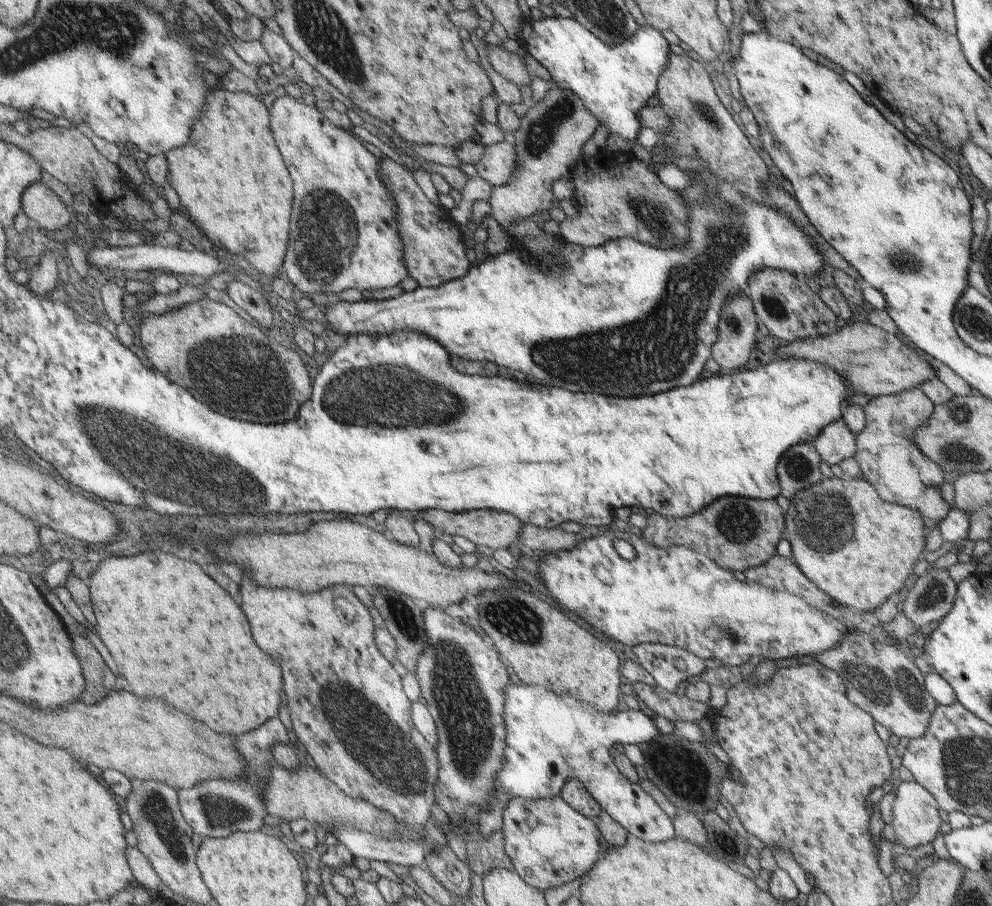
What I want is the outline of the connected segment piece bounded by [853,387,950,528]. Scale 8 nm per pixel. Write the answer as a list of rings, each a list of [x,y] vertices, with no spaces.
[[[920,387],[871,398],[863,408],[866,423],[857,433],[859,442],[853,456],[861,476],[874,486],[883,501],[917,509],[927,528],[938,524],[950,509],[947,500],[943,500],[943,480],[947,480],[947,473],[924,457],[912,442],[913,432],[924,426],[934,407]]]

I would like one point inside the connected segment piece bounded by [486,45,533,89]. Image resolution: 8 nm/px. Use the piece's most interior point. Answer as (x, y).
(510, 66)

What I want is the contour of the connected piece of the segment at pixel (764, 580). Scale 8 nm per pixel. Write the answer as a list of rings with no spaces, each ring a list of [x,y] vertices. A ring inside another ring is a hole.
[[[775,554],[761,567],[753,567],[743,572],[749,580],[775,591],[785,591],[806,601],[808,605],[824,613],[836,603],[826,592],[809,580],[791,557]]]

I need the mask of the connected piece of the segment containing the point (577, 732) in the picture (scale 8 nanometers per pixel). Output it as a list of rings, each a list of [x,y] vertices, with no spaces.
[[[508,685],[504,689],[504,727],[506,728],[506,748],[502,755],[502,768],[494,779],[494,794],[492,802],[486,809],[490,811],[496,796],[501,792],[511,794],[513,798],[521,797],[527,800],[550,799],[559,797],[563,783],[566,780],[578,780],[605,811],[619,826],[622,826],[629,835],[639,837],[651,843],[675,838],[673,820],[670,819],[655,804],[655,801],[639,786],[627,780],[621,772],[617,772],[609,756],[609,748],[613,744],[638,745],[650,741],[659,735],[652,723],[652,718],[645,716],[641,711],[621,707],[614,715],[596,711],[590,704],[577,700],[572,696],[554,693],[550,689],[537,685],[517,686]]]

